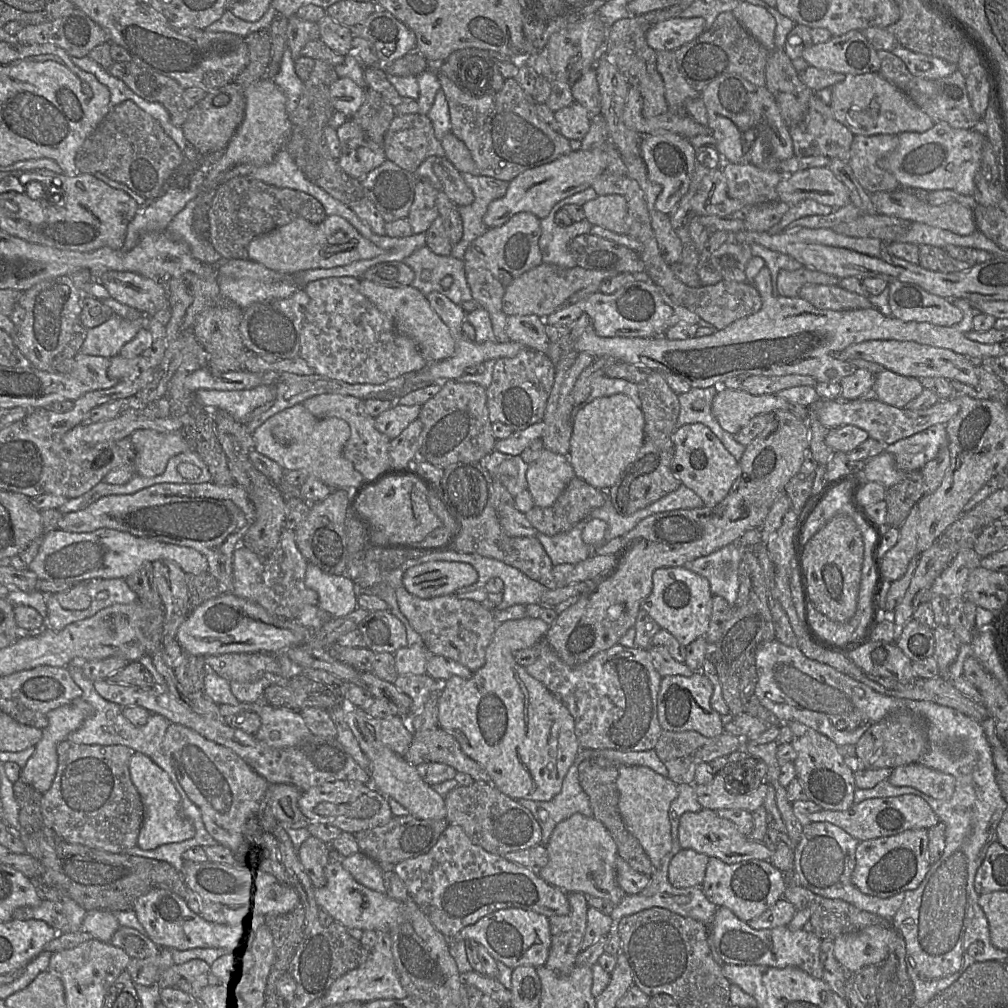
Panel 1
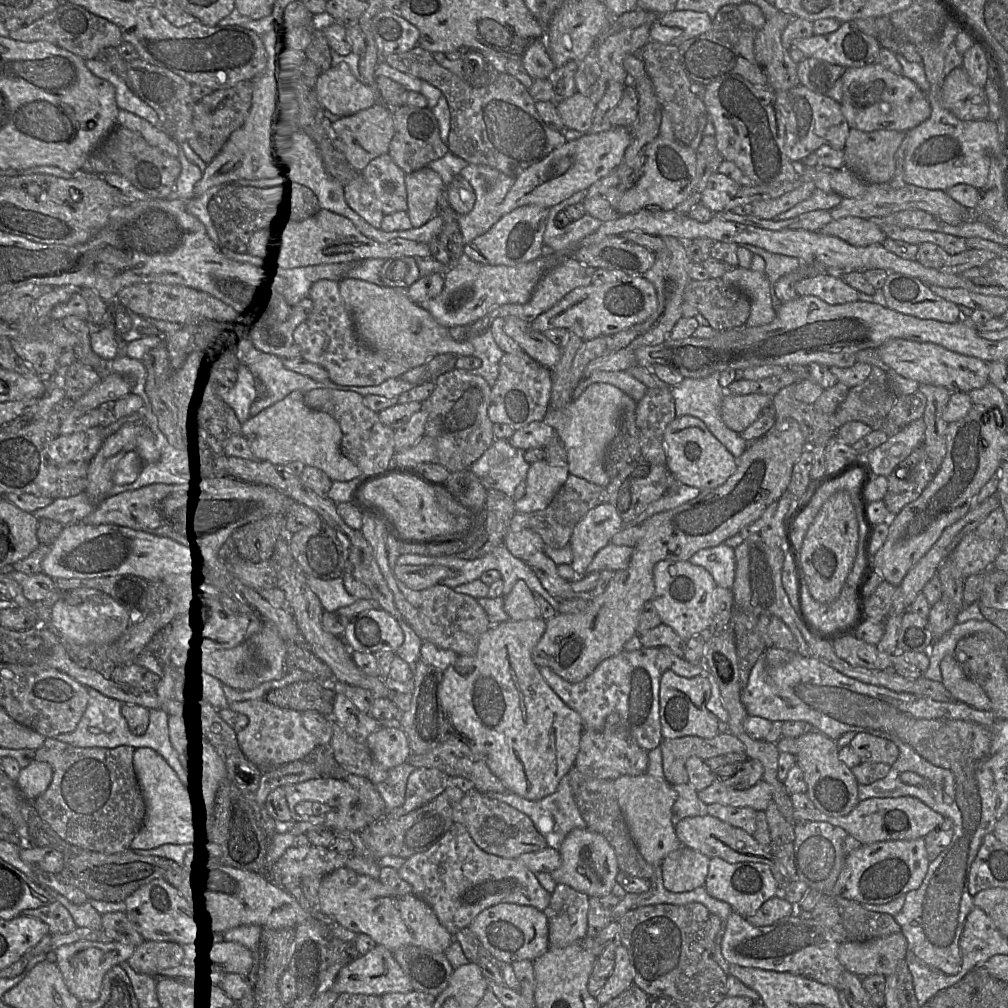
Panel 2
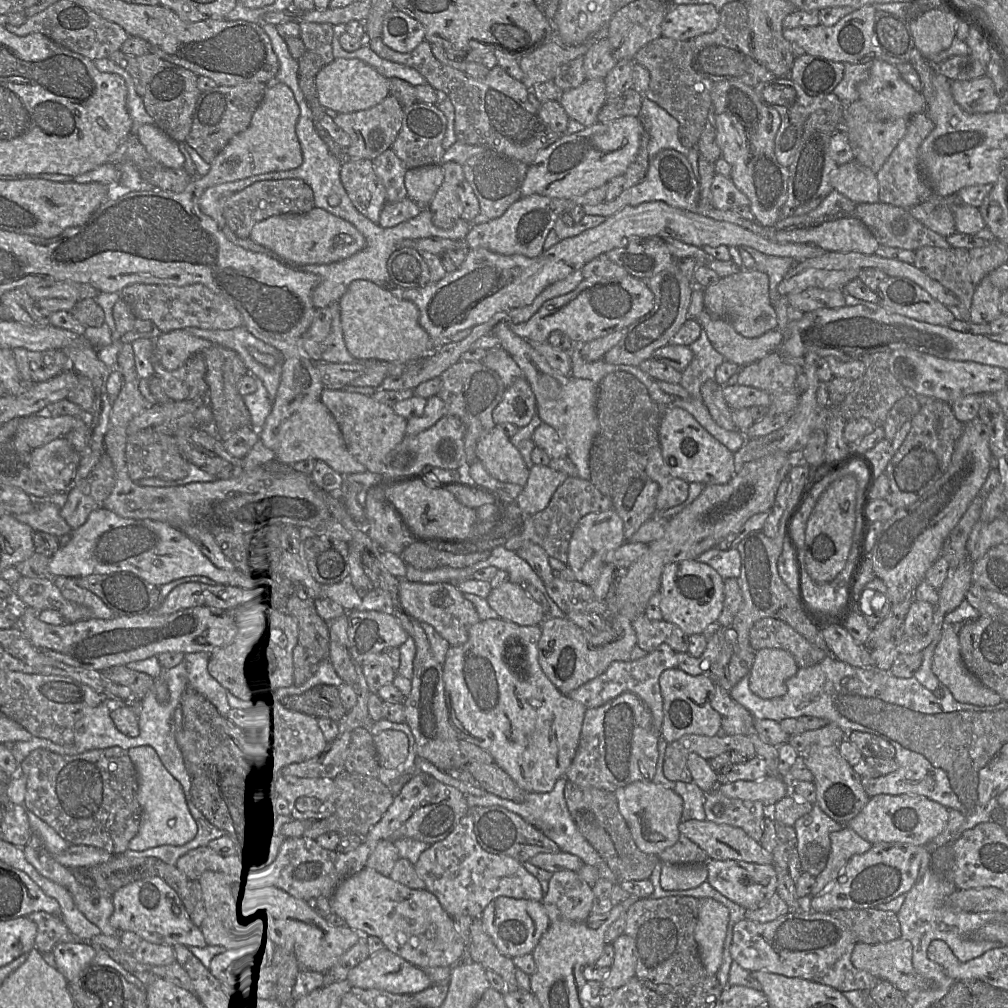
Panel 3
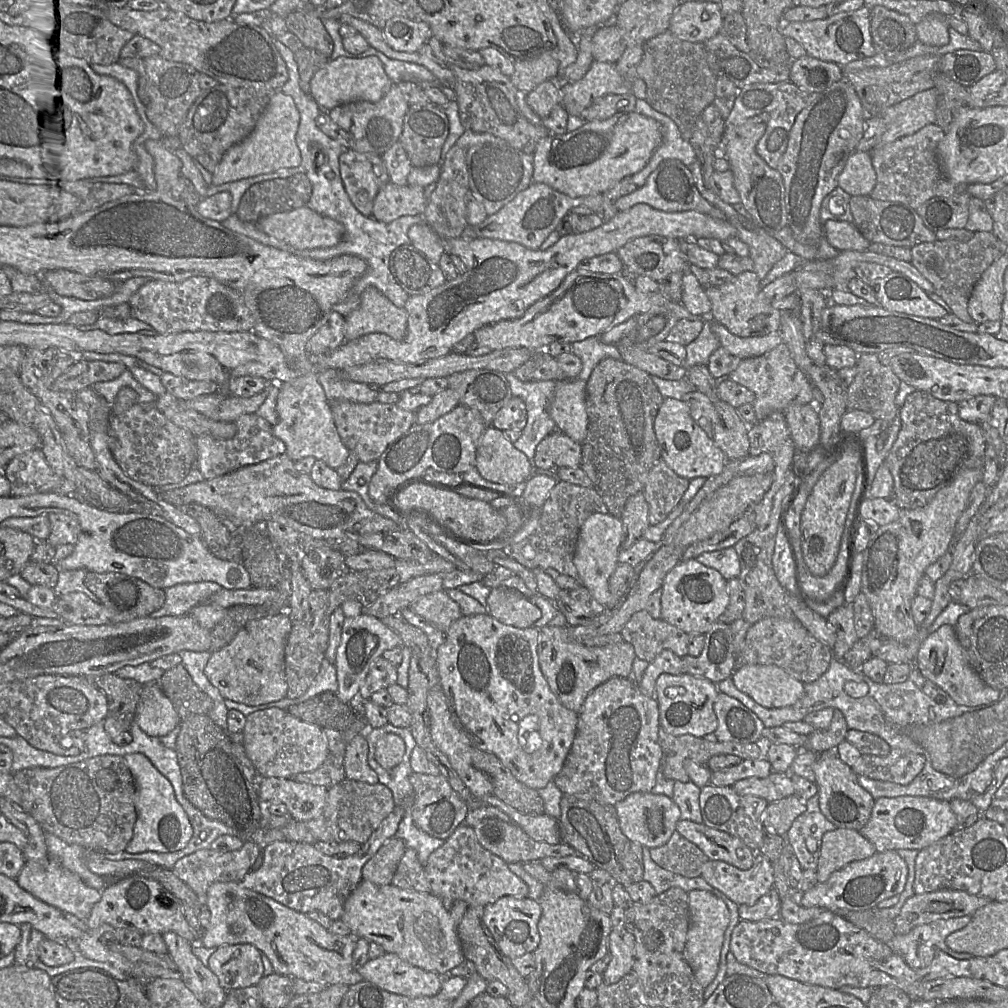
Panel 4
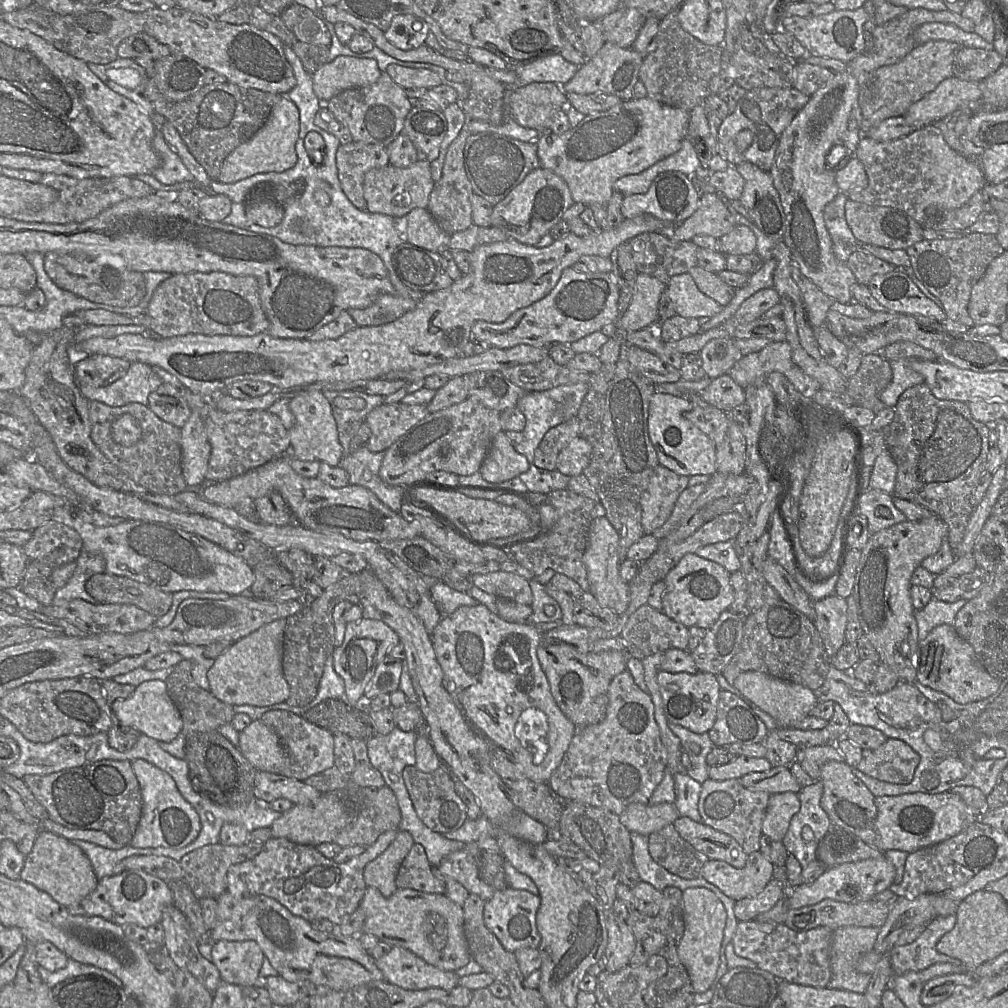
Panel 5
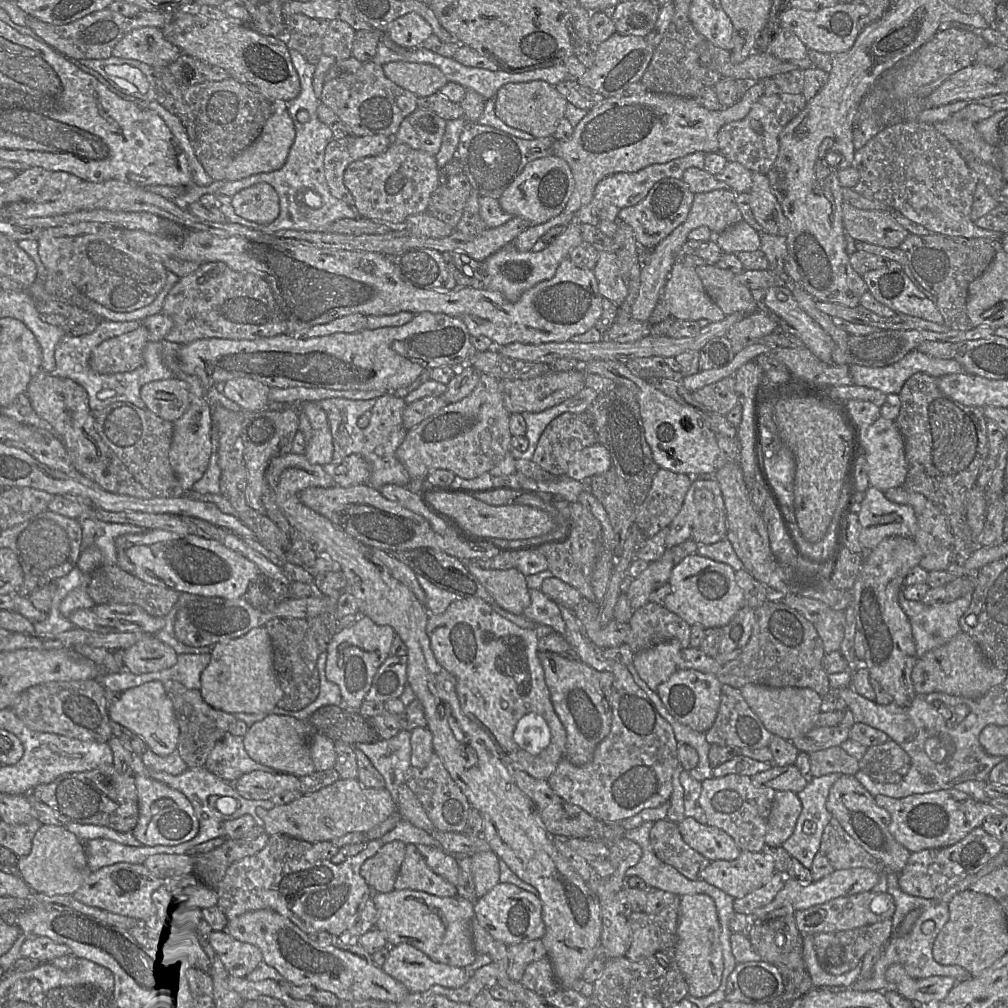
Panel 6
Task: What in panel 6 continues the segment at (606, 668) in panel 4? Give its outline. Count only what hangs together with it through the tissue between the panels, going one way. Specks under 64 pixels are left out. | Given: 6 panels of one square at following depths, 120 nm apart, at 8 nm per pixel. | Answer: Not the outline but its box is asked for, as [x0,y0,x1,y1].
[538,650,613,765]

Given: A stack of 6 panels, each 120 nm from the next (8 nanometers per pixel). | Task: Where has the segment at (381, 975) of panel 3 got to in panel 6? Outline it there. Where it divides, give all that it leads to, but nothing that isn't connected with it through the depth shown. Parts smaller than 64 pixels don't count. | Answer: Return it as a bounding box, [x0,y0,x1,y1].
[382,943,470,993]

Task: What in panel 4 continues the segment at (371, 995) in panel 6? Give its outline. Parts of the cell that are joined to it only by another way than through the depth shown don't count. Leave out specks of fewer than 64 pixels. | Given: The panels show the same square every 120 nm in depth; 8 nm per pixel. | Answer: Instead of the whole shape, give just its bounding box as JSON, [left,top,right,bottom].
[201,882,363,985]

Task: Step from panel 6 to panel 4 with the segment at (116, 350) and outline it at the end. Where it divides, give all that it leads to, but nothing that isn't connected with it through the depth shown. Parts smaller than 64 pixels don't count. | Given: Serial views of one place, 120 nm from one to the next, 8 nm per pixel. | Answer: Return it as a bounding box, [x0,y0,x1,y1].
[51,359,126,393]

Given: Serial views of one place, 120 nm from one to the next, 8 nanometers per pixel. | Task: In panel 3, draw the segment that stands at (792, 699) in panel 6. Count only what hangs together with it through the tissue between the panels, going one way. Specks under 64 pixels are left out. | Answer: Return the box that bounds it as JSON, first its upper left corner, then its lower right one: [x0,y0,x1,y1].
[749,648,797,699]

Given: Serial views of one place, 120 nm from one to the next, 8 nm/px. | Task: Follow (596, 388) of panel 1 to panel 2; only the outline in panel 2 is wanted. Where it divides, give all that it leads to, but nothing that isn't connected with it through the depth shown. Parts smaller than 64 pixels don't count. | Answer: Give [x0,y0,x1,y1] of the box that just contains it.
[572,371,648,403]

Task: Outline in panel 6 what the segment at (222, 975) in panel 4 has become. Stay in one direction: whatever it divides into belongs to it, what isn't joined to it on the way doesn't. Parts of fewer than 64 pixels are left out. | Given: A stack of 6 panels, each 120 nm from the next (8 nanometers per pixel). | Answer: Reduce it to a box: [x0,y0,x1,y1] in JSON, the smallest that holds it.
[209,930,263,978]

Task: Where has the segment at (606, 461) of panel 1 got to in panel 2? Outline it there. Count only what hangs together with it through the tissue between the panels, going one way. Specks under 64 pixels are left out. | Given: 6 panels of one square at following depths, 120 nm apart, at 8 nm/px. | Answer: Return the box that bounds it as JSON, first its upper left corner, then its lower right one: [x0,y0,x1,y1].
[542,383,626,488]

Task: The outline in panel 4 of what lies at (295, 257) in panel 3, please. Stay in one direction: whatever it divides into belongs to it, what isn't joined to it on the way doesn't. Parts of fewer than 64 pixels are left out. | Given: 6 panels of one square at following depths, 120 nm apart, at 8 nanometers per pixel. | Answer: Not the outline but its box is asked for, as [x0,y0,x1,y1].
[255,206,345,250]

